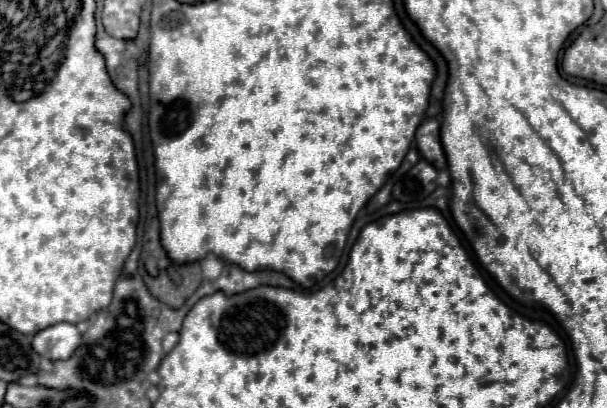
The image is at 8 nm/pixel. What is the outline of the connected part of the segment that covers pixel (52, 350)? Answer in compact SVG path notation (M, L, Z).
M56 323L32 337L32 349L44 359L68 359L72 351L80 345L80 331L72 323Z

